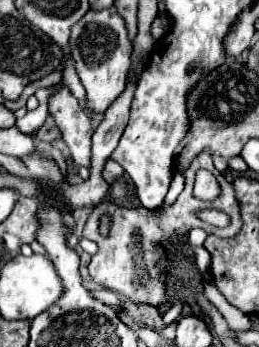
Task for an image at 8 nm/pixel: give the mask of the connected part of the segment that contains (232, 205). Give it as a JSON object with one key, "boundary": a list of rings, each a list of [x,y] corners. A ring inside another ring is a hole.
{"boundary":[[[204,151],[188,167],[188,171],[186,171],[186,185],[184,185],[184,191],[178,195],[176,203],[162,205],[160,209],[151,211],[142,207],[136,197],[131,196],[127,203],[117,205],[116,203],[106,201],[102,207],[94,207],[94,211],[90,213],[90,217],[86,221],[84,237],[98,243],[98,253],[92,255],[92,261],[88,265],[88,271],[90,271],[92,279],[98,285],[102,285],[102,287],[106,287],[110,291],[116,291],[116,293],[132,299],[134,303],[150,303],[150,305],[168,303],[168,297],[172,295],[172,289],[166,289],[166,281],[170,281],[170,279],[166,279],[162,275],[162,269],[158,265],[158,247],[162,243],[176,243],[182,235],[186,235],[194,227],[202,227],[208,233],[214,233],[214,235],[220,235],[220,237],[234,237],[240,231],[242,221],[238,217],[238,203],[234,199],[232,183],[222,181],[220,197],[214,203],[212,201],[200,201],[200,199],[196,199],[192,195],[194,175],[196,175],[198,169],[208,169],[216,177],[222,177],[222,173],[214,169],[210,155]],[[204,207],[224,209],[224,213],[230,217],[228,227],[218,229],[214,225],[204,223],[198,217],[198,211],[202,211]],[[102,215],[108,215],[110,217],[110,231],[108,231],[106,237],[100,233],[100,217]]]}

